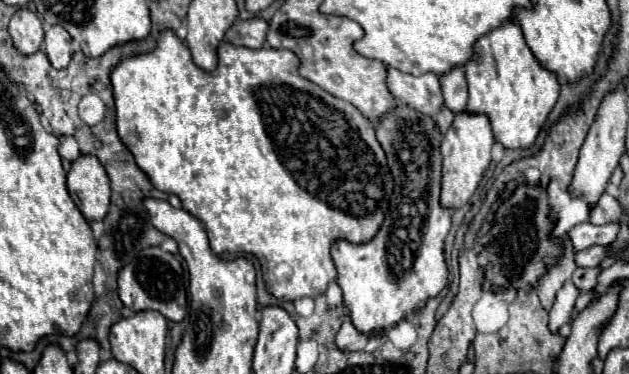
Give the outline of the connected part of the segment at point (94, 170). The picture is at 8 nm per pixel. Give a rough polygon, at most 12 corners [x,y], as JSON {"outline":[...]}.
{"outline":[[79,156],[67,188],[93,222],[109,210],[109,176],[95,156]]}

